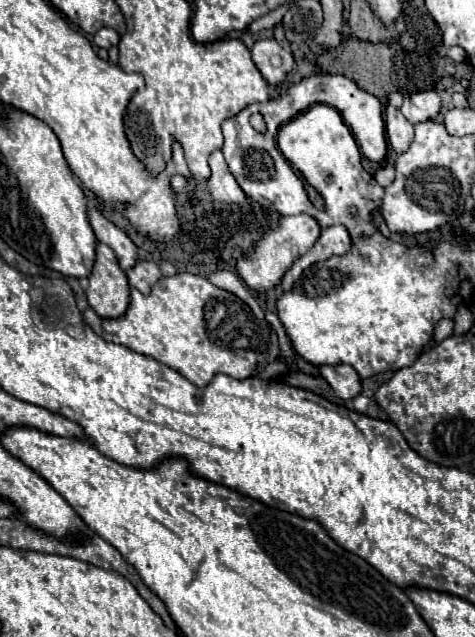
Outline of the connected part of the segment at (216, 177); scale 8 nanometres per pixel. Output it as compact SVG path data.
M215 150L209 156L209 166L211 166L211 176L205 180L209 194L219 202L243 202L245 194L231 176L221 150Z

